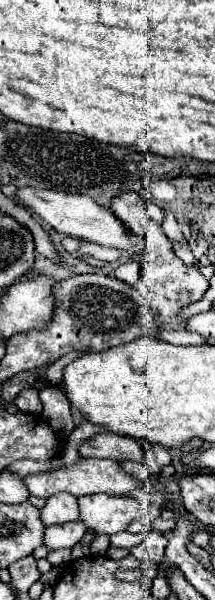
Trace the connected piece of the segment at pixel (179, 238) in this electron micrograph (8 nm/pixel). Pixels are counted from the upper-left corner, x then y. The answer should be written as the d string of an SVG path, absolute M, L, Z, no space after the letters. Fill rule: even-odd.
M166 211L166 217L164 217L164 223L162 223L162 229L164 229L166 237L168 237L172 243L186 243L184 235L182 235L182 231L180 231L180 225L178 225L178 221L176 221L176 217L174 217L174 213Z

